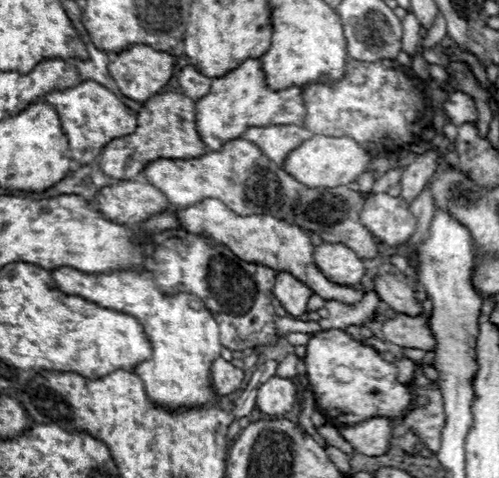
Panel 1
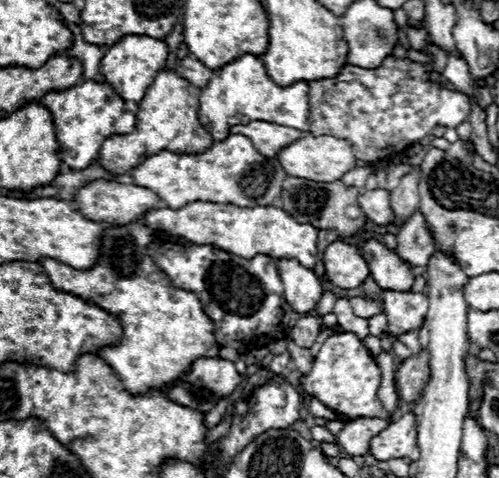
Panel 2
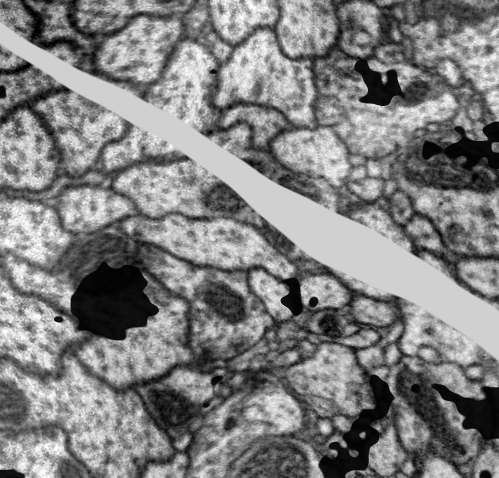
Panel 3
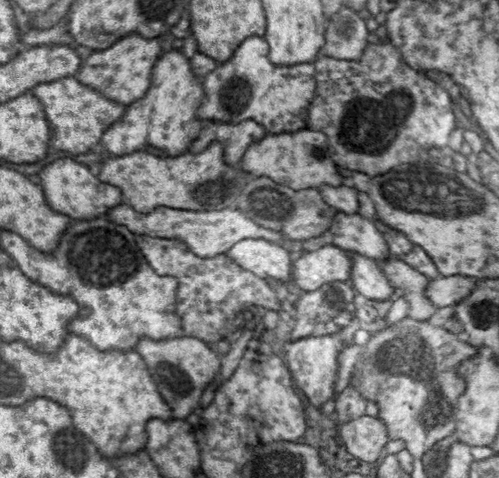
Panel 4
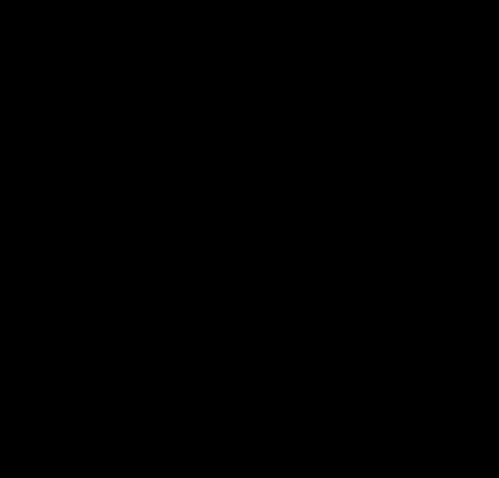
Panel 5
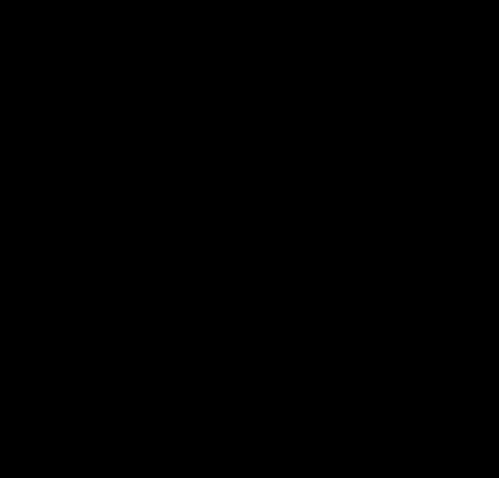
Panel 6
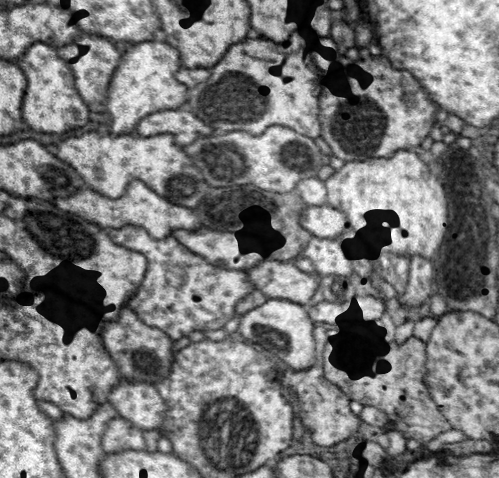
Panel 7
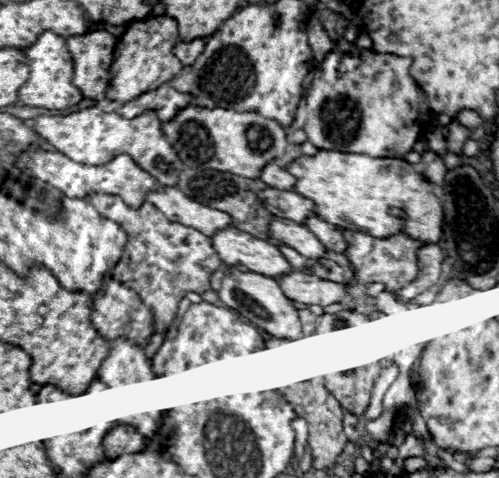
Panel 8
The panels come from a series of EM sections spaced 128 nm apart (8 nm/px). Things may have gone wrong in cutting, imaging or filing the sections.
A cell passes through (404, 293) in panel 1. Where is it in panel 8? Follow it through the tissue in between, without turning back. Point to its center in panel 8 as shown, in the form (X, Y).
(283, 204)

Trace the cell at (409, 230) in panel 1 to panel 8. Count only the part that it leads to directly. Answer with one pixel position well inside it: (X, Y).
(275, 177)

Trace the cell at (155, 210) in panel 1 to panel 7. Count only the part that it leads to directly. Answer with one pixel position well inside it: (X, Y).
(29, 169)

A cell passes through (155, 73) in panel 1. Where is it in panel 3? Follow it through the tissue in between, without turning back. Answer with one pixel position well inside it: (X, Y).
(140, 50)

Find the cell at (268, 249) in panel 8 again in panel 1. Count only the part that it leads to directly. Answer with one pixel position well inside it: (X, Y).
(343, 267)

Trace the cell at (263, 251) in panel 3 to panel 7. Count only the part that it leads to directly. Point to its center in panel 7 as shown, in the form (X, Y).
(139, 205)

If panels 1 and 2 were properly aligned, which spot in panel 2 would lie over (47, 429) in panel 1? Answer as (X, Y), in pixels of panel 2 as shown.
(4, 432)

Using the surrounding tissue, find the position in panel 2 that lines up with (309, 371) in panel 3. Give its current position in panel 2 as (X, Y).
(312, 366)

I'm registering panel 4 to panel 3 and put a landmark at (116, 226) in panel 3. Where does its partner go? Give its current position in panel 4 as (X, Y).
(120, 220)

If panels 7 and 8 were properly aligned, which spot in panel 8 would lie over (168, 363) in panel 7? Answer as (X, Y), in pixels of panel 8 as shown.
(167, 339)

